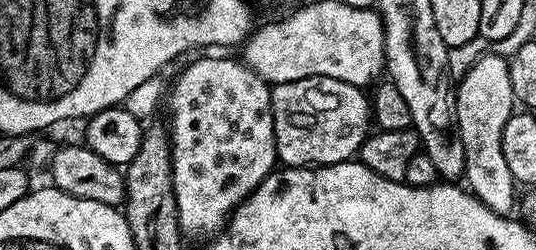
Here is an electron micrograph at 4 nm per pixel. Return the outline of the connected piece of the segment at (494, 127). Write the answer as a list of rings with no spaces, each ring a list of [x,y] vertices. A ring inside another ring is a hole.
[[[487,53],[476,59],[467,74],[457,81],[455,95],[455,128],[461,139],[461,147],[465,149],[465,185],[476,199],[495,213],[510,214],[515,205],[515,189],[517,182],[513,179],[513,171],[509,171],[509,163],[505,163],[505,151],[501,151],[501,135],[505,123],[509,123],[511,114],[516,112],[517,102],[513,95],[513,87],[509,83],[508,58]]]

